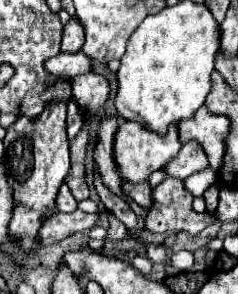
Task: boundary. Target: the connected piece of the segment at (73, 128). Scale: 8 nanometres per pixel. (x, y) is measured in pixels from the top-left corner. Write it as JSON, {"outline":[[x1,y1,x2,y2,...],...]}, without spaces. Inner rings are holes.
{"outline":[[71,99,71,101,69,101,69,111,67,111,67,135,69,135,69,139,73,139,73,137,81,131,83,121,85,121,83,111,79,109,77,101]]}

